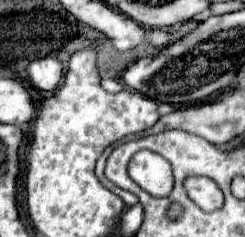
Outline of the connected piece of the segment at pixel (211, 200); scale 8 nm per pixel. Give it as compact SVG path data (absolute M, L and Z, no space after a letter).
M191 176L186 178L184 187L190 199L205 212L220 209L224 204L222 191L211 179Z

